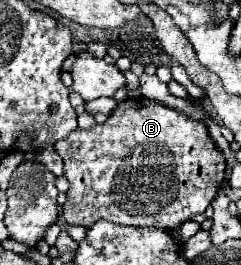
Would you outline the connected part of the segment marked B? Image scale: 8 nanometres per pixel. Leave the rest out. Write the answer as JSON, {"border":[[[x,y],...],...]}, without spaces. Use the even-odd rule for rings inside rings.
{"border":[[[143,96],[119,102],[109,118],[103,124],[95,124],[95,128],[73,130],[67,138],[55,142],[55,150],[63,158],[63,176],[69,180],[63,218],[67,224],[83,228],[91,228],[95,222],[107,220],[133,228],[159,226],[173,230],[193,214],[205,212],[225,180],[225,156],[215,142],[211,142],[207,126],[203,126],[203,122],[195,122],[185,112],[175,112],[173,108]]]}

